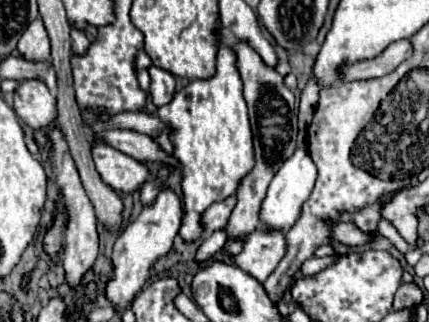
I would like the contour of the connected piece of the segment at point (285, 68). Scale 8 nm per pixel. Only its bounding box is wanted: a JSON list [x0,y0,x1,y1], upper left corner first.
[274,45,290,75]

